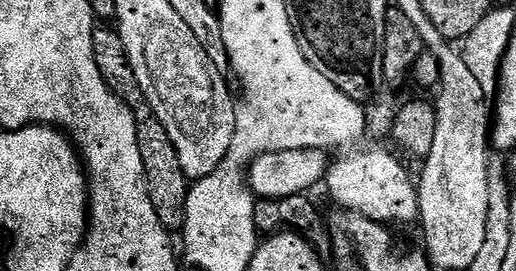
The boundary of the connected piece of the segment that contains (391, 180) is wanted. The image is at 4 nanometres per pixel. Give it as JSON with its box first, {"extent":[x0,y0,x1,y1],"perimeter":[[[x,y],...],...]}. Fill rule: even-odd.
{"extent":[323,148,418,226],"perimeter":[[[357,148],[354,152],[347,153],[342,160],[334,159],[330,163],[329,171],[325,173],[323,184],[324,187],[329,187],[335,203],[342,204],[349,212],[358,212],[361,216],[377,220],[380,224],[394,226],[393,224],[409,224],[412,220],[414,223],[418,219],[417,186],[414,177],[409,177],[404,166],[391,153],[384,152],[381,148]]]}

